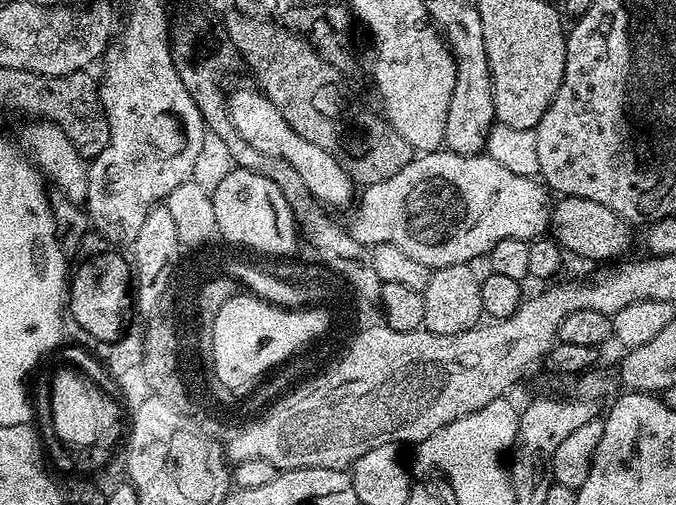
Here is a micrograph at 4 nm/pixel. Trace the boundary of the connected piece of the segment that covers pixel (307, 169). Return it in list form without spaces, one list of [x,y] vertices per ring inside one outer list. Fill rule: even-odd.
[[[251,87],[231,89],[228,92],[228,117],[236,133],[254,151],[260,153],[261,157],[277,156],[278,159],[285,160],[292,167],[289,169],[294,175],[302,178],[302,182],[306,182],[306,190],[310,190],[310,194],[321,205],[327,206],[329,209],[344,207],[347,209],[354,200],[354,192],[352,196],[354,180],[349,169],[341,161],[340,165],[332,157],[335,155],[329,149],[318,146],[298,135],[288,125],[286,118],[282,118],[282,114],[274,106],[274,102],[270,102],[259,87]]]

